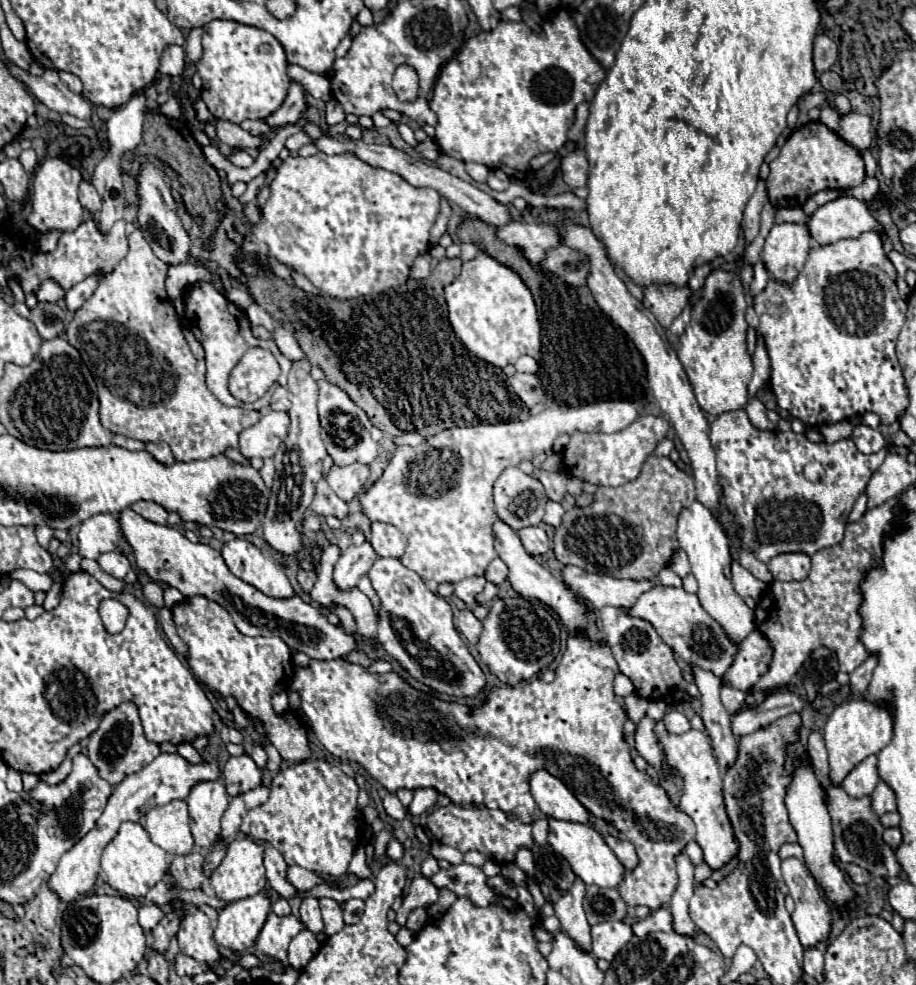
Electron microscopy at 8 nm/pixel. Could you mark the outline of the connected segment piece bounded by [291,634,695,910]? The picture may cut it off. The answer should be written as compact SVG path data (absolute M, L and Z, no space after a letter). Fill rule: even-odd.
M569 634L567 638L567 650L563 654L563 660L559 662L557 670L555 670L555 680L551 684L547 682L541 682L538 680L538 676L535 675L531 679L520 682L515 686L505 686L505 688L493 688L489 692L489 698L483 706L477 706L477 708L469 708L461 702L445 702L441 698L431 698L431 694L423 694L421 690L415 690L407 680L403 680L399 674L395 672L389 672L385 674L385 684L383 684L383 676L381 674L373 674L369 672L365 666L359 666L359 664L351 664L347 660L335 660L335 662L317 662L317 660L309 660L307 666L297 666L295 668L295 678L291 682L291 690L299 694L301 698L301 708L303 712L309 716L311 720L311 726L313 726L313 732L317 734L319 742L333 754L337 756L339 760L347 760L347 762L355 762L359 766L363 766L379 784L383 784L389 792L395 792L399 788L407 788L407 790L417 790L417 788L435 788L437 792L445 794L451 802L455 804L483 804L487 808L501 808L503 812L511 812L511 814L517 814L519 820L523 822L531 822L531 816L533 816L533 810L535 810L535 800L531 796L531 790L529 790L529 778L537 772L537 770L547 770L549 774L553 774L555 778L563 780L563 784L575 794L575 798L597 818L605 818L607 822L611 822L615 828L627 828L627 836L629 840L633 842L633 846L637 848L637 856L639 856L639 864L635 870L631 870L625 880L619 884L619 894L621 898L629 904L629 906L649 906L651 910L657 910L661 906L665 906L677 886L677 872L675 872L675 854L679 854L687 842L695 836L695 824L693 820L679 812L675 808L675 804L669 800L667 792L659 786L659 784L653 784L649 780L649 776L645 772L639 772L633 764L633 759L630 755L630 746L625 742L625 736L623 736L623 725L627 720L627 714L624 708L619 706L619 702L615 700L615 692L613 692L613 678L619 674L619 668L617 668L617 662L613 658L613 652L609 650L609 646L605 642L593 642L589 640L585 634ZM453 752L461 752L463 754L463 760L453 760Z

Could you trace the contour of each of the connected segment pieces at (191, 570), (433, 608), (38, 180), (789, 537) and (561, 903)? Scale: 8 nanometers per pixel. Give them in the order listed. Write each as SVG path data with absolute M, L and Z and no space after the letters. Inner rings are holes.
M125 508L119 512L119 526L125 540L131 544L137 568L145 570L153 582L177 588L185 598L205 596L221 604L245 636L279 636L287 642L289 648L305 652L309 658L317 660L335 660L357 650L361 636L357 632L349 634L339 622L333 626L315 604L305 604L299 596L287 600L275 600L253 588L251 584L239 580L227 568L219 550L209 544L189 542L177 528L161 526L141 518L135 510Z
M377 558L367 576L381 600L377 638L383 648L423 684L457 698L475 696L485 686L485 676L453 626L451 606L395 558Z
M45 158L33 178L33 212L29 214L29 224L39 232L49 230L75 230L83 222L83 208L79 204L79 182L81 172L61 158Z
M745 410L725 412L717 416L711 424L711 444L717 452L717 472L719 484L723 488L723 504L735 514L741 526L739 534L743 544L761 562L769 562L773 556L783 552L805 552L813 556L821 548L839 544L853 502L865 490L871 474L883 464L887 456L885 448L881 452L865 456L855 448L855 444L849 438L833 444L813 444L807 440L805 434L795 434L791 430L757 430L749 422ZM809 462L819 462L823 466L825 476L819 482L809 482L803 476L803 468Z
M575 878L573 886L555 902L555 916L561 922L561 930L567 932L583 950L591 950L591 936L589 936L589 922L585 918L585 910L581 906L585 896L585 882Z

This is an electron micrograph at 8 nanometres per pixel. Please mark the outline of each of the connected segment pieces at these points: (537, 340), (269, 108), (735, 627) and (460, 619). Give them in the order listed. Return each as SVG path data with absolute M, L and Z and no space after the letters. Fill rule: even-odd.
M483 250L469 262L463 262L459 276L443 288L449 308L449 324L459 342L473 356L497 368L515 364L523 354L541 358L541 324L531 290L521 282L521 276L509 266L489 258Z
M213 20L205 26L203 58L197 62L197 72L203 80L201 100L207 104L209 112L215 118L235 122L235 124L241 120L247 120L247 118L259 120L259 118L265 118L271 112L275 112L283 104L289 82L291 82L287 76L287 58L285 58L283 46L277 42L277 38L265 30L247 26L247 24L239 24L233 20Z
M693 502L691 506L683 508L677 520L677 540L679 546L687 552L693 576L699 582L699 602L701 606L723 626L731 640L741 644L749 632L755 630L755 614L743 602L743 598L731 586L731 552L729 552L729 538L715 516L701 504Z
M461 610L459 616L455 618L455 626L457 626L459 634L465 636L465 640L469 640L471 644L477 644L483 626L481 626L481 622L473 616L471 610Z

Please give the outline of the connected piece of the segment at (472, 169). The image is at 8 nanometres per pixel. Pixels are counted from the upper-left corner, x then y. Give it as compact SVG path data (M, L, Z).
M465 164L465 170L475 182L483 182L483 184L487 182L487 176L489 176L487 166L483 166L483 164Z

